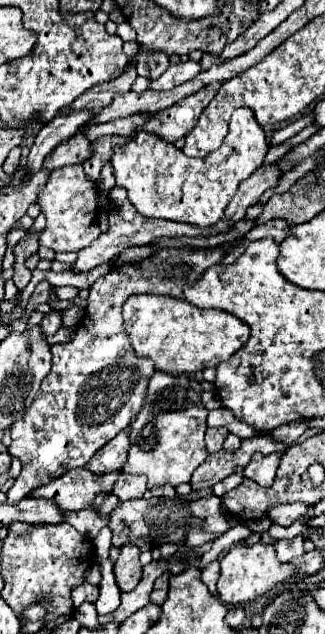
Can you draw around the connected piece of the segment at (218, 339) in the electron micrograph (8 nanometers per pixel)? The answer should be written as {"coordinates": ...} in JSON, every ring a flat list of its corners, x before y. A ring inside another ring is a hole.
{"coordinates":[[132,295,124,303,124,329,132,341,132,347,138,357,148,357,154,361,158,371,170,375,192,375,204,371,206,367,216,367,226,361,232,353,246,345,250,339,250,327,230,313,222,313,216,309,196,309,192,303,176,297,164,295]]}

